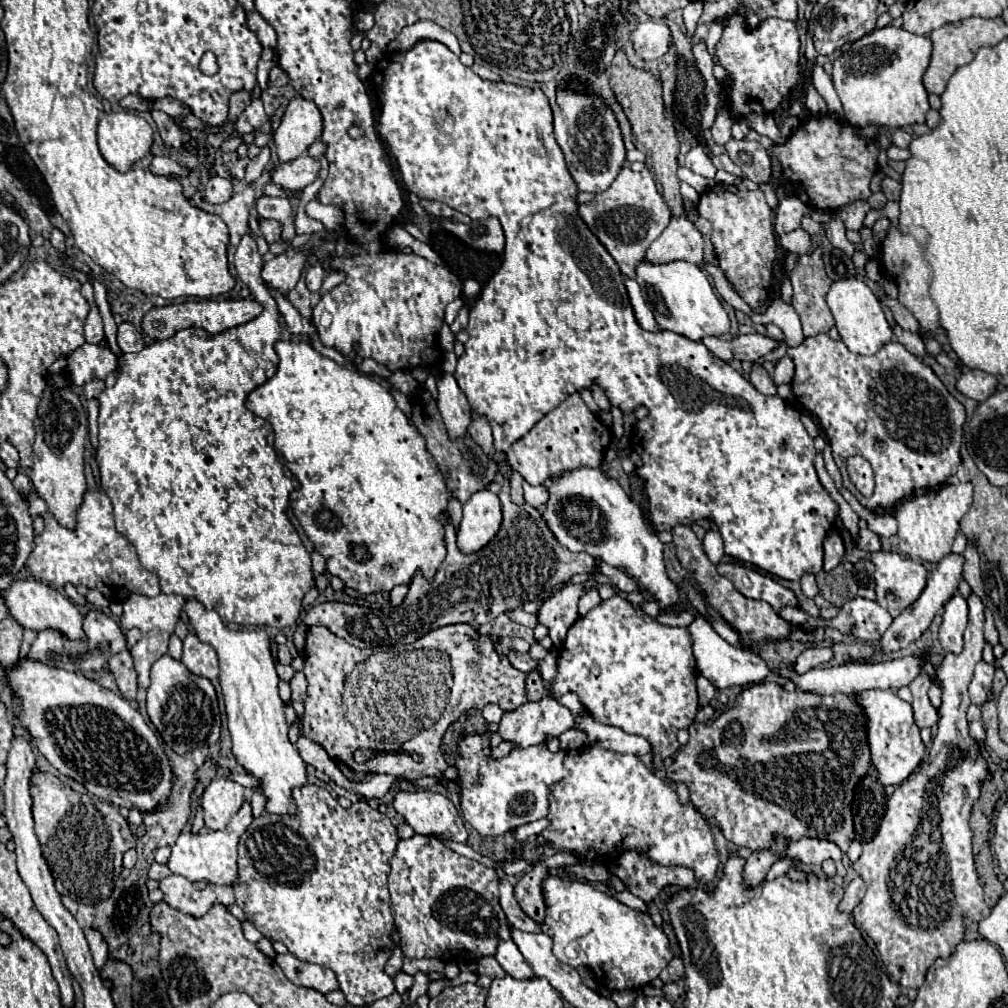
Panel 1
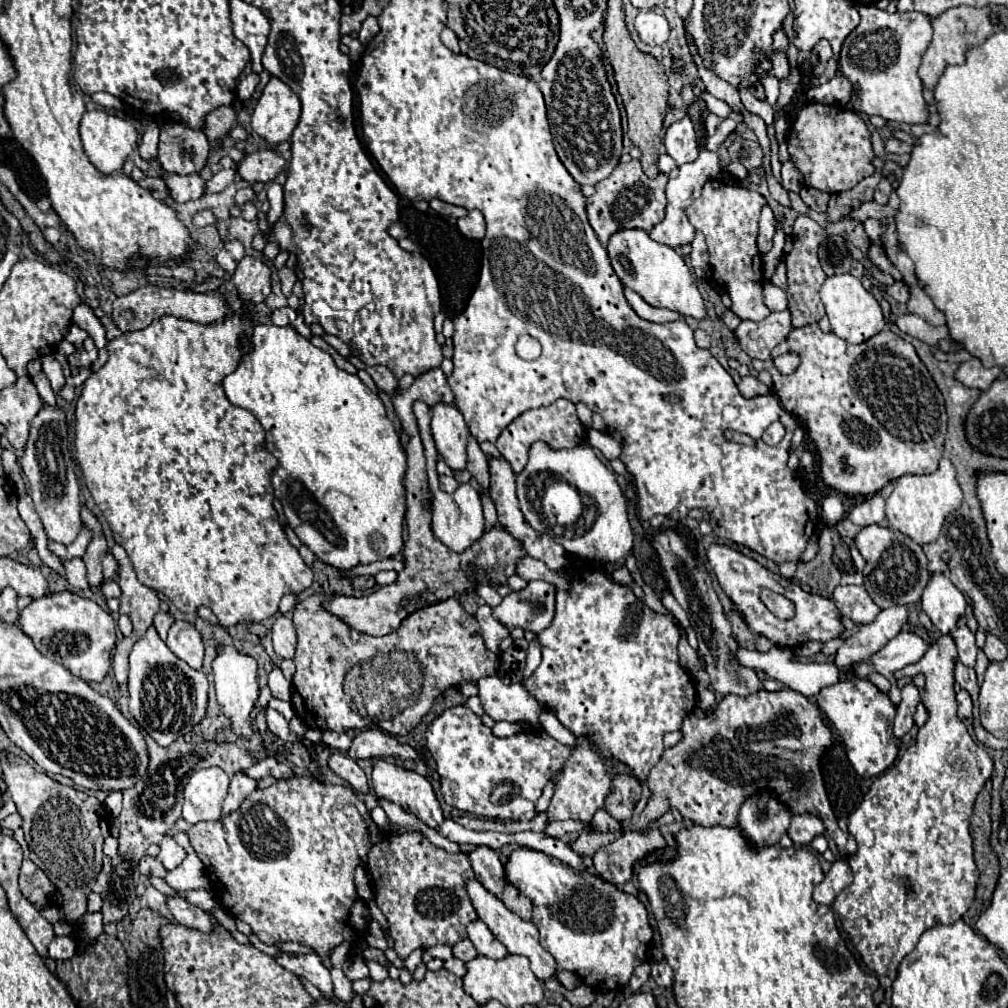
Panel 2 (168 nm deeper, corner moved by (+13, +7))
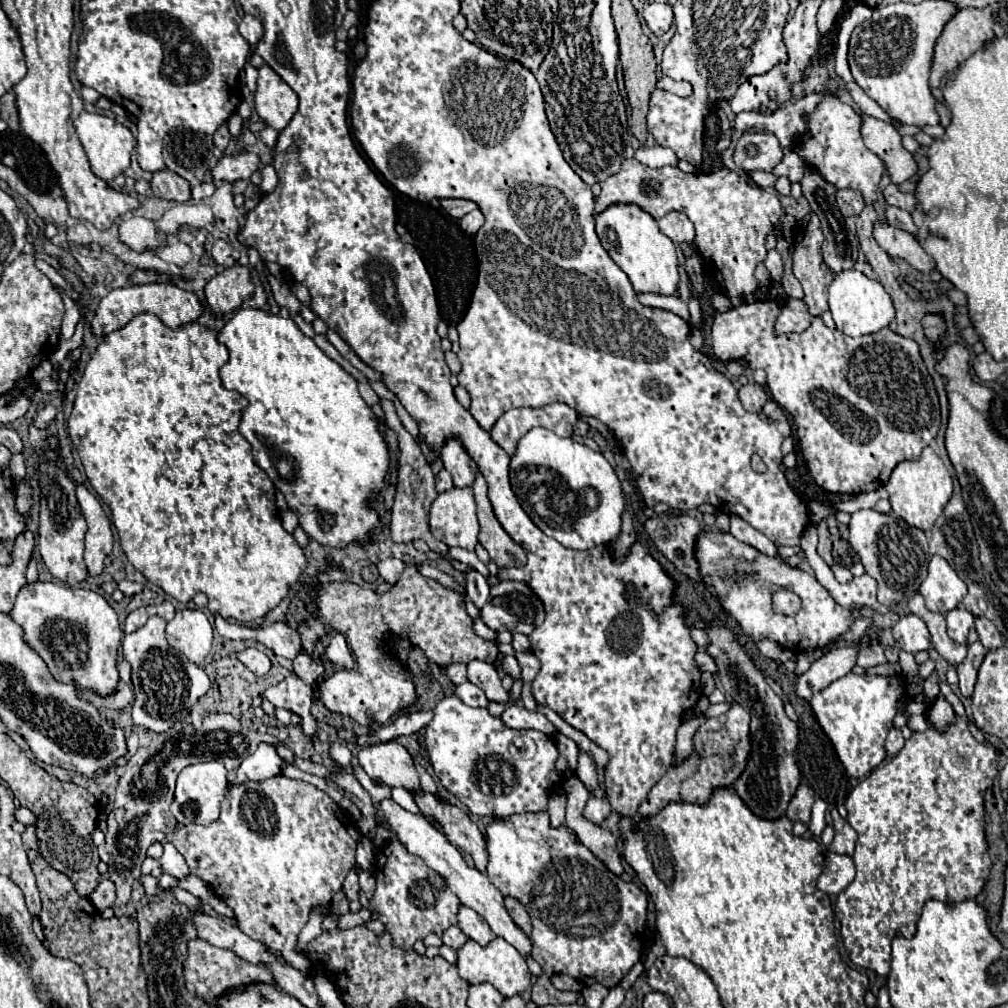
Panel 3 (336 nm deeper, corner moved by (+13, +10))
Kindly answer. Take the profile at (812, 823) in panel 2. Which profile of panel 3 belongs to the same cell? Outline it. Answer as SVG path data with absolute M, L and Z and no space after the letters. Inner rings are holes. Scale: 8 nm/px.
M799 785L793 799L789 801L787 807L787 817L791 821L801 821L801 823L809 823L811 819L811 807L815 801L815 791L809 785Z

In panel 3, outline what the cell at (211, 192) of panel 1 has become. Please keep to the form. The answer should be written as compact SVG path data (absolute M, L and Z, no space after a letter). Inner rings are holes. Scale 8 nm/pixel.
M159 171L151 179L151 189L157 197L173 199L179 203L191 201L191 185L175 171Z

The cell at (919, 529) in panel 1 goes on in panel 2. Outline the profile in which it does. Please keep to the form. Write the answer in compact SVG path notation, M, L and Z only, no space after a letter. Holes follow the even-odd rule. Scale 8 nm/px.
M943 458L939 462L937 472L927 474L927 476L909 474L909 476L901 476L895 482L895 488L893 488L891 496L887 498L889 528L909 536L913 542L917 542L921 546L935 542L943 528L945 518L959 508L961 500L963 500L963 492L955 478L955 466L949 458Z

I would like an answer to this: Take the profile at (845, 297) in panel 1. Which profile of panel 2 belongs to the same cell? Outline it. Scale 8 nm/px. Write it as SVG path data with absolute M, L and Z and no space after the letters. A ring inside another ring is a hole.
M835 274L835 276L827 278L823 282L819 294L821 294L821 302L825 304L827 318L831 322L831 330L839 338L843 338L851 344L861 344L885 328L881 306L877 304L873 294L863 288L861 280L855 278L853 274Z

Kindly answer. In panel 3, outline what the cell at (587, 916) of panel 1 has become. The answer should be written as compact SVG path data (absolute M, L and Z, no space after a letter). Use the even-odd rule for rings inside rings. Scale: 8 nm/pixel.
M515 813L495 819L485 825L487 843L487 877L501 891L503 897L517 899L531 917L531 957L541 965L547 975L569 973L581 985L601 983L615 987L639 961L645 931L647 895L639 885L625 883L611 873L567 827L551 827L547 813Z

